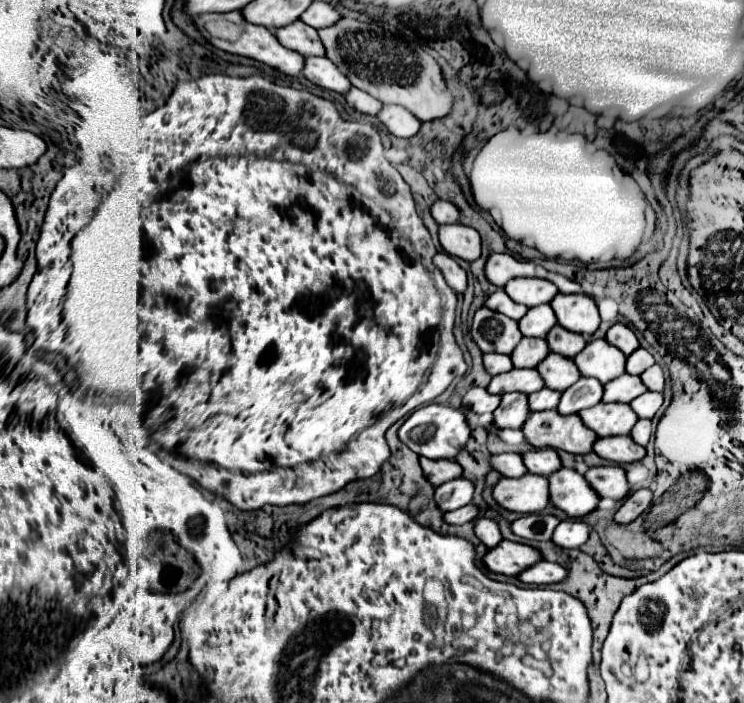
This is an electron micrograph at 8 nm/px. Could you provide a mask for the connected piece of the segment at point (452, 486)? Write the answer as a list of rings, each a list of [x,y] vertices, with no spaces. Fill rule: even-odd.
[[[455,478],[445,482],[443,486],[435,488],[435,502],[443,512],[447,510],[457,510],[465,504],[471,504],[475,492],[475,484],[467,478]]]

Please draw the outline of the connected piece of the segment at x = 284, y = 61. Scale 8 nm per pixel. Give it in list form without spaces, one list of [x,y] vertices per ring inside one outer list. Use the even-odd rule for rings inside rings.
[[[233,10],[233,12],[225,12],[225,14],[203,14],[197,18],[197,26],[201,30],[201,34],[217,48],[225,50],[225,52],[231,52],[231,54],[241,54],[241,56],[247,56],[247,58],[253,58],[253,60],[259,60],[267,66],[273,66],[277,70],[281,70],[283,74],[289,74],[289,76],[299,76],[299,72],[303,70],[303,64],[305,64],[305,58],[295,52],[295,50],[289,50],[285,46],[279,44],[279,40],[275,38],[275,34],[271,30],[267,30],[265,26],[257,26],[257,24],[251,24],[243,18],[243,14],[239,10]],[[219,22],[225,22],[231,26],[233,30],[233,38],[221,38],[217,30]]]

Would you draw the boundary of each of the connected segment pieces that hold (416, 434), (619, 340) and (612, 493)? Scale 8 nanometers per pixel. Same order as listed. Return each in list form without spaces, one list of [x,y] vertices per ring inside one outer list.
[[[429,404],[429,406],[415,410],[405,420],[405,424],[399,428],[399,438],[415,454],[431,458],[431,460],[439,460],[439,458],[455,458],[469,442],[471,430],[469,430],[469,424],[461,410],[443,406],[443,404]]]
[[[615,324],[609,332],[607,332],[607,342],[609,344],[615,344],[621,352],[625,352],[627,356],[629,354],[633,354],[637,348],[639,348],[639,340],[637,340],[637,336],[635,336],[635,332],[629,328],[629,326],[625,326],[625,324]]]
[[[593,466],[585,472],[585,478],[601,498],[623,500],[629,494],[629,482],[621,466]]]

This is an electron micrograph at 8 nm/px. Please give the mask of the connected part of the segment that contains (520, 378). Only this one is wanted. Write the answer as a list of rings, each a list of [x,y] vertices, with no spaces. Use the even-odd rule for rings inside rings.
[[[513,368],[511,372],[497,374],[491,380],[487,390],[491,394],[507,394],[507,392],[533,394],[533,392],[541,390],[543,386],[545,386],[545,382],[543,382],[543,378],[539,376],[537,370],[517,370],[517,368]]]

